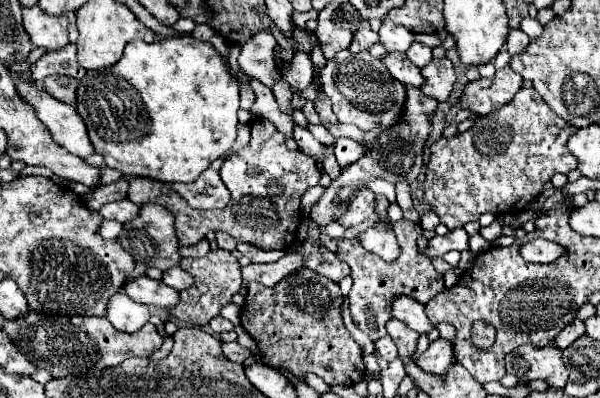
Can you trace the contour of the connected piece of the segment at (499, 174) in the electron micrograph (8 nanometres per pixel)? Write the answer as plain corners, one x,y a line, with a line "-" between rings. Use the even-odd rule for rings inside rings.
521,89
495,113
477,117
473,127
465,133
459,133
451,139
441,137
431,145
431,157
423,183
423,201
439,215
441,223
451,229
463,227
469,221
477,221
483,213
493,213
499,217
511,211
523,211
555,173
569,173
577,169
577,157
567,149
567,141
575,131
577,127
551,111
551,107
539,97
539,93
535,93
535,89

